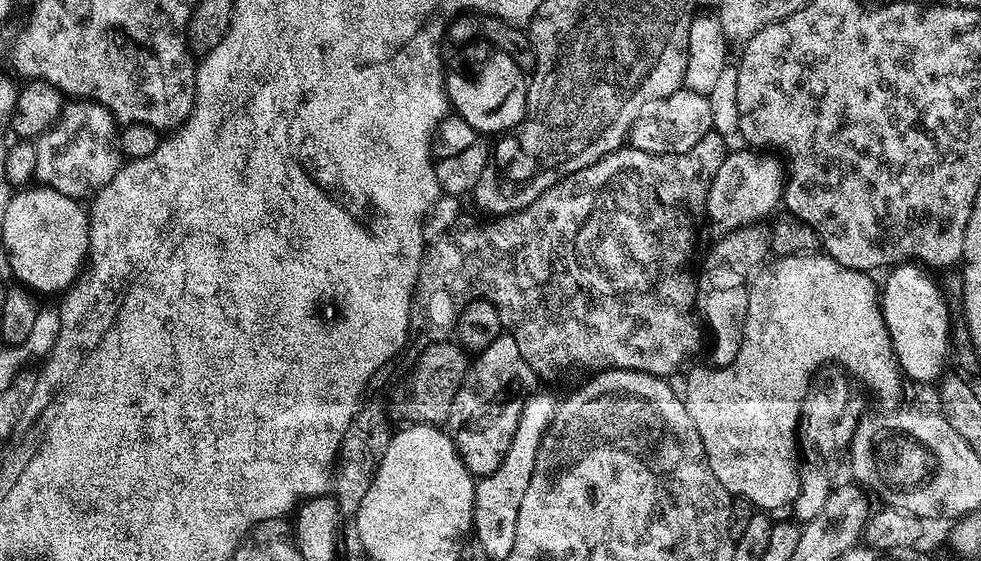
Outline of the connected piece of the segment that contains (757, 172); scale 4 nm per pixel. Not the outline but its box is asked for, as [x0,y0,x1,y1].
[707,150,785,229]

